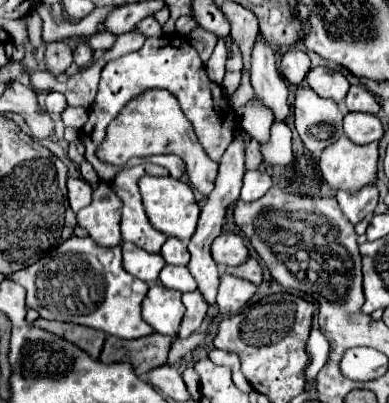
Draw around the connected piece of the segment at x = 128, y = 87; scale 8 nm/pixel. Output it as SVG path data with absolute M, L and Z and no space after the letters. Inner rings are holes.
M168 33L168 35L160 35L160 37L148 37L140 51L134 51L134 53L128 53L128 55L116 59L116 61L110 61L102 69L96 101L88 109L88 113L90 113L88 123L80 129L80 139L86 145L86 161L92 163L92 167L96 169L96 173L102 181L112 181L114 175L120 171L120 167L102 163L96 157L96 149L106 137L108 123L120 113L120 109L130 99L134 99L136 95L144 93L148 89L154 89L154 87L162 87L162 89L168 89L174 93L174 97L180 101L184 115L194 125L194 131L212 161L218 163L222 153L226 151L226 147L232 143L232 139L234 139L234 111L232 111L228 99L222 97L222 89L218 85L210 83L210 79L204 71L202 59L198 57L198 51L190 45L186 35ZM220 103L222 103L222 125L220 125Z

